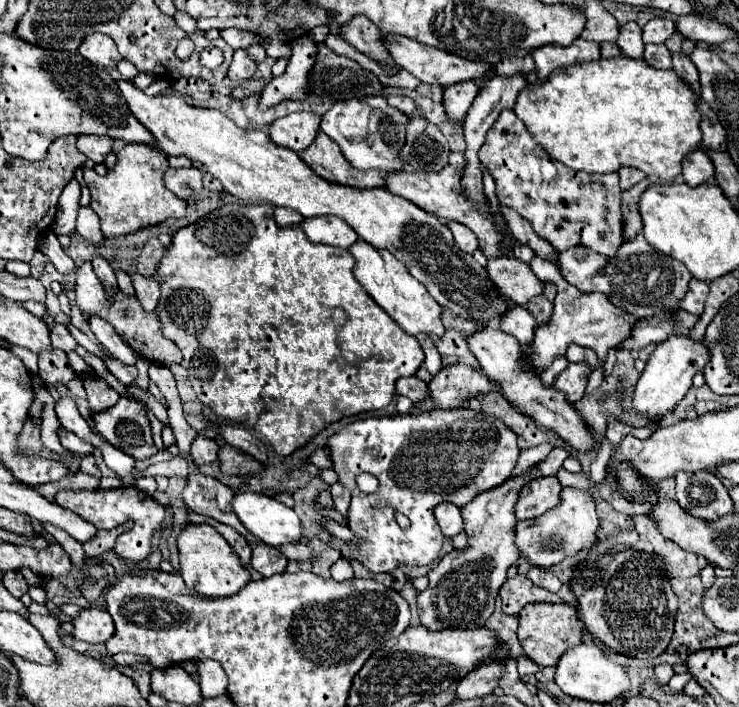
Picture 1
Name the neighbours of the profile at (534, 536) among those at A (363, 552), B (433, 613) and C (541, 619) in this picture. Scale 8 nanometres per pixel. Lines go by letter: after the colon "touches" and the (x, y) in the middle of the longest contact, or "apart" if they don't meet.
A: apart
B: touches (514, 540)
C: apart

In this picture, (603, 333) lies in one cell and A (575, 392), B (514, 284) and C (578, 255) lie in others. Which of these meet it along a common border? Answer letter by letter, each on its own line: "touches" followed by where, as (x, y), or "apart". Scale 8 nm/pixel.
A: touches (587, 381)
B: touches (534, 273)
C: touches (595, 291)

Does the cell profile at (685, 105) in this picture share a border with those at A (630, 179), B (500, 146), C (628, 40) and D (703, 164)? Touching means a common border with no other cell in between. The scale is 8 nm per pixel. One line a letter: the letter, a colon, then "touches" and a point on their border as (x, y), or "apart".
A: touches (633, 168)
B: touches (530, 133)
C: touches (631, 56)
D: touches (684, 155)

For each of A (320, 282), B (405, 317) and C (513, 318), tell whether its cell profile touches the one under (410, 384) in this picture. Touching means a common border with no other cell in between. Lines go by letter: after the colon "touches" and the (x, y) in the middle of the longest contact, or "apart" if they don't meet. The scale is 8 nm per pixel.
A: touches (398, 379)
B: apart
C: apart

